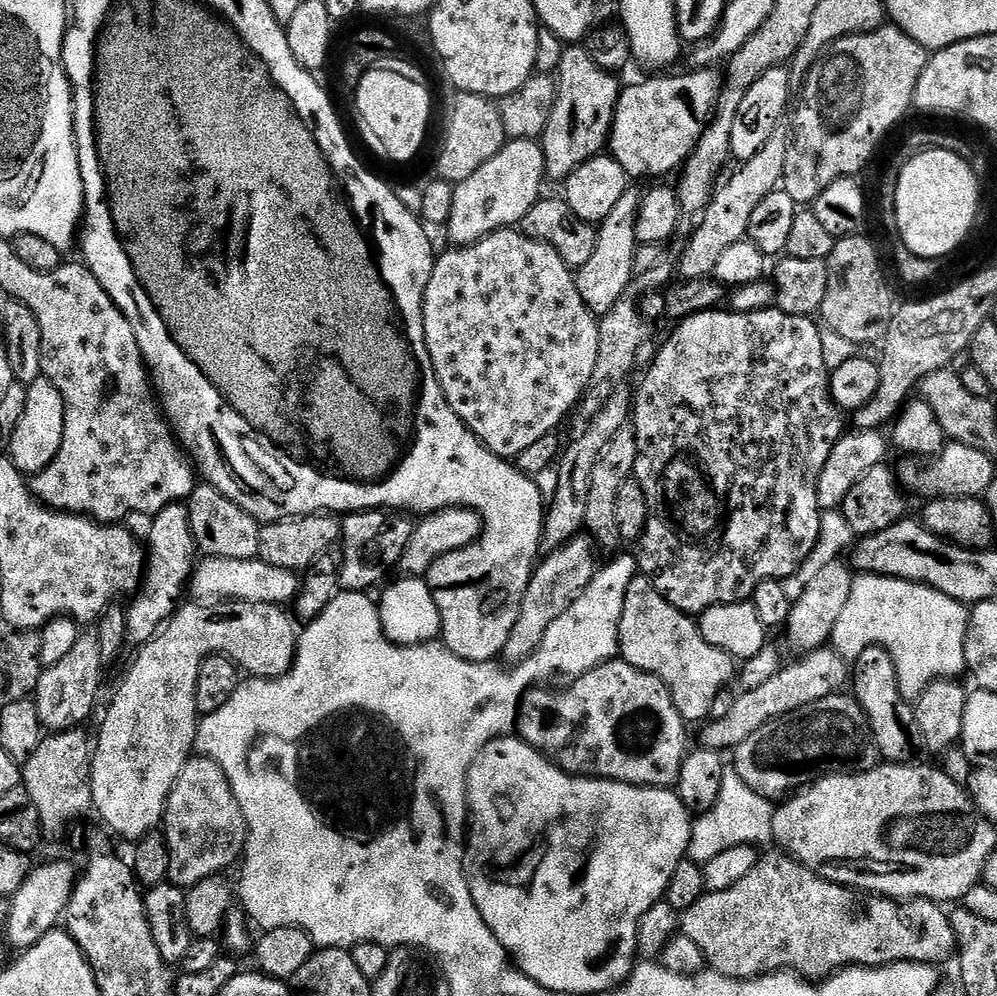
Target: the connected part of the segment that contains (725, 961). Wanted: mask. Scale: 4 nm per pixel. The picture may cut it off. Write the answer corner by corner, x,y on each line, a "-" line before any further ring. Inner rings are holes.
772,850
769,856
761,855
754,870
750,870
750,874
746,874
746,878
742,878
742,882
730,886
730,890
705,891
704,896
698,898
698,902
694,902
694,906
690,906
690,910
686,910
681,915
679,931
686,938
690,938
690,942
697,944
698,950
702,950
705,965
711,971
729,976
731,980
755,980
761,976
785,970
795,972
801,978
827,978
836,975
837,972
845,968
882,968
886,964
940,966
943,960
948,960
951,956
953,959
954,953
957,951
956,935
952,929
949,913
947,911
944,913
940,908
943,907
935,900
892,900
889,896
875,896
872,892
862,892
858,888
847,888
844,884
835,884
822,878
818,873
810,871
805,864
799,864
794,857
783,851

